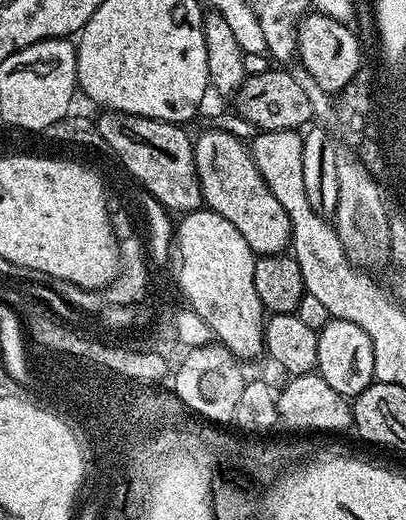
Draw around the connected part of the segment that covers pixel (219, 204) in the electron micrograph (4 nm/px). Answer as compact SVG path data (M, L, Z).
M206 128L205 134L199 136L193 142L193 154L195 155L195 171L199 175L201 184L202 202L211 210L212 213L223 215L247 239L247 243L254 251L254 254L264 255L267 253L284 253L290 248L293 239L293 224L279 199L271 187L261 178L261 173L255 167L255 159L250 146L244 140L235 135L228 134L227 131Z

